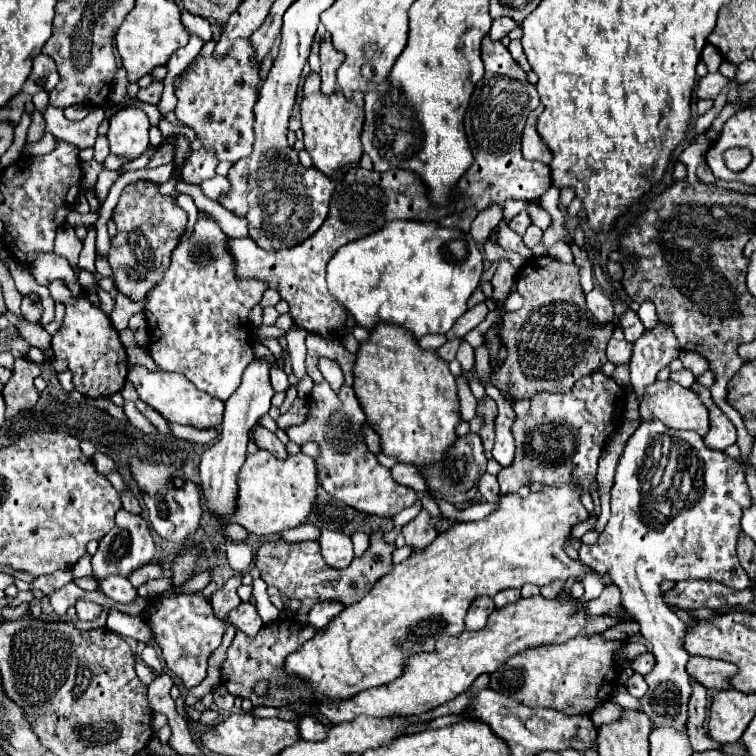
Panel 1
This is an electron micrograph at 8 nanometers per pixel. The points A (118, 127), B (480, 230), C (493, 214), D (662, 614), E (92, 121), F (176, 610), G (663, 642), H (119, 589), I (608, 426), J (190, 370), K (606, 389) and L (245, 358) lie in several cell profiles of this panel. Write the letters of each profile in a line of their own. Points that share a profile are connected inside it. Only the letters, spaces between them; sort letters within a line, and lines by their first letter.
A
B C
D G
E
F
H
I K
J L

